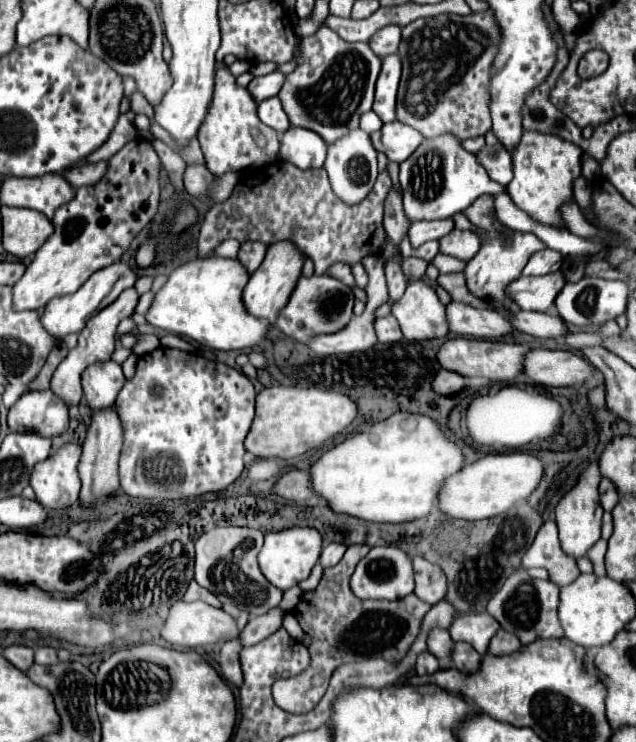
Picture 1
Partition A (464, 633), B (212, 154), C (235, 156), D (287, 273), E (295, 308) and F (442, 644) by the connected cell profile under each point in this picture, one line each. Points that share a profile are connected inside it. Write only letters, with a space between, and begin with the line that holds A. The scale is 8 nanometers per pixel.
A
B C
D
E
F

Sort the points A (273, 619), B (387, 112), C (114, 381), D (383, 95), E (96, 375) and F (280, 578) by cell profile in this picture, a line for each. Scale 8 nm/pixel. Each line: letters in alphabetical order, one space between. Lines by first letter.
A
B D
C E
F

